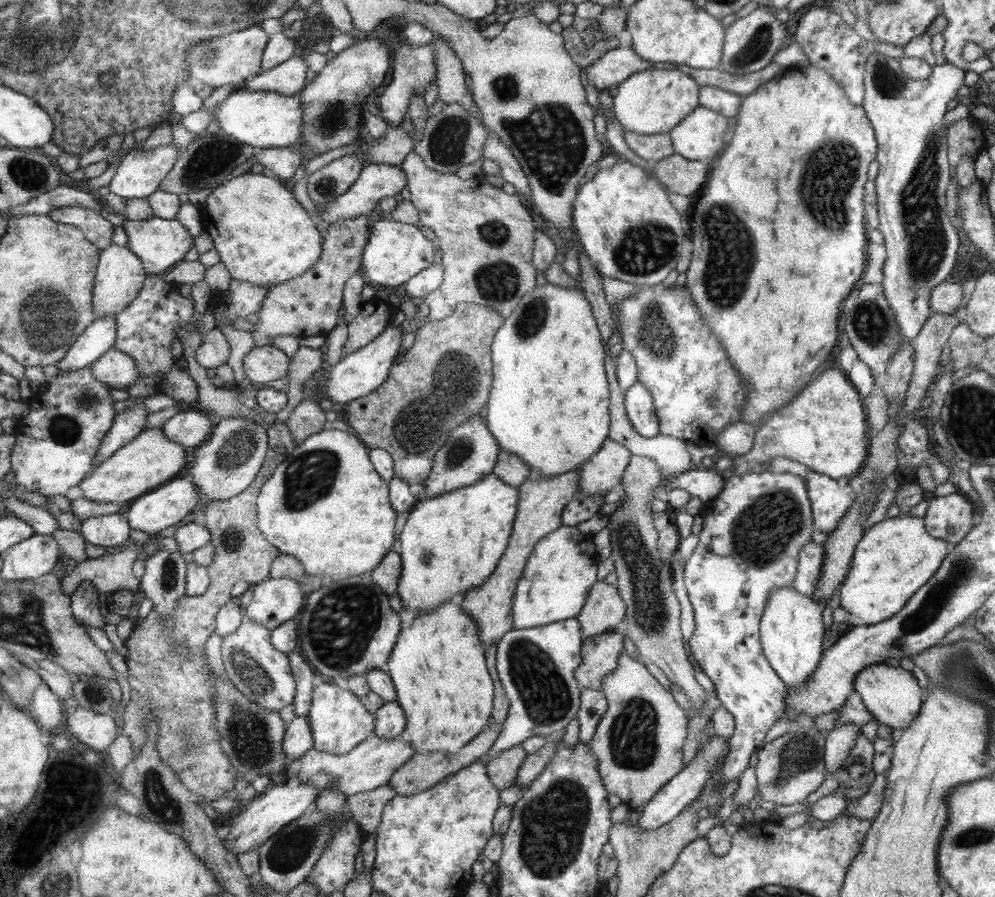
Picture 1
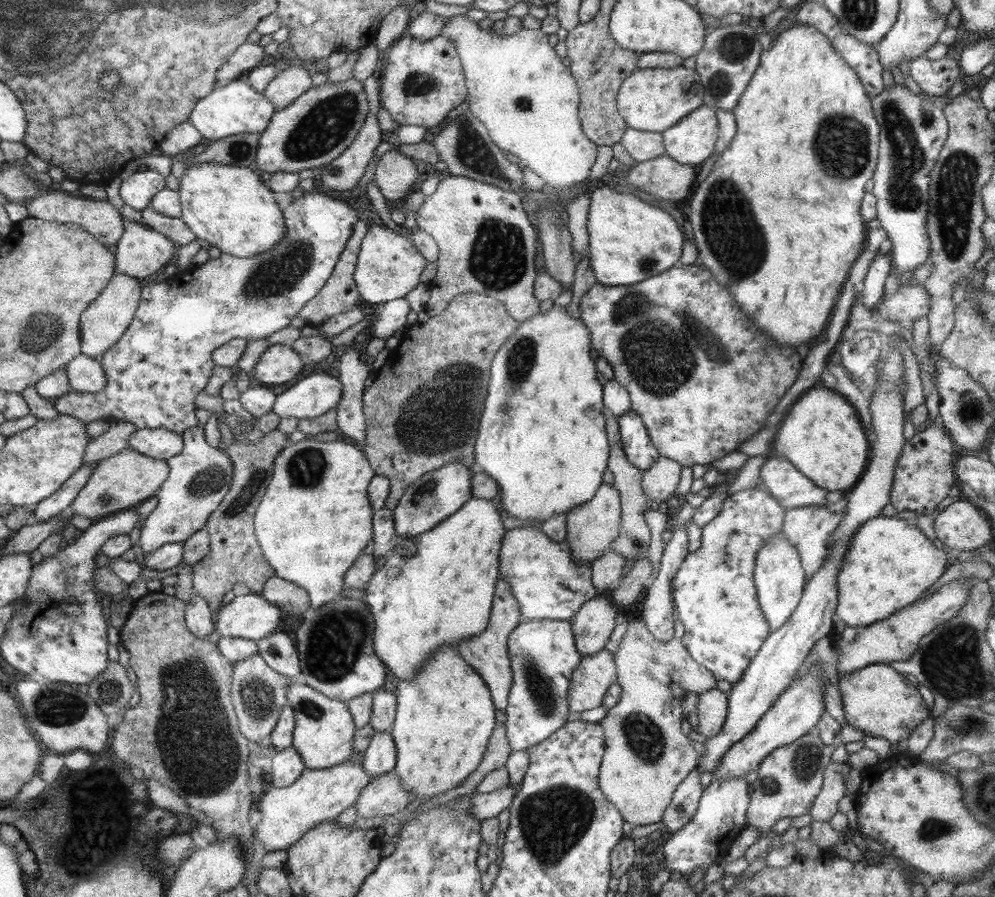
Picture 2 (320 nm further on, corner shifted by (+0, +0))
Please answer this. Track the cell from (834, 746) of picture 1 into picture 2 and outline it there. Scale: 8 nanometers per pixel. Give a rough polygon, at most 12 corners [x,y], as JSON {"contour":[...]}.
{"contour":[[830,762],[810,807],[811,820],[829,822],[848,794],[847,762]]}

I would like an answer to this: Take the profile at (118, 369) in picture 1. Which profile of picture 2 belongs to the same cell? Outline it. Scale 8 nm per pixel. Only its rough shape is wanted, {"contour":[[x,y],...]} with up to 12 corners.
{"contour":[[80,353],[65,369],[73,391],[102,392],[99,358]]}

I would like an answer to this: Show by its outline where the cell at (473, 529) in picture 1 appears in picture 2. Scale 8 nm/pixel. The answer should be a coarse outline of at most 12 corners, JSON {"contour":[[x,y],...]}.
{"contour":[[473,496],[363,597],[399,680],[488,627],[507,531]]}

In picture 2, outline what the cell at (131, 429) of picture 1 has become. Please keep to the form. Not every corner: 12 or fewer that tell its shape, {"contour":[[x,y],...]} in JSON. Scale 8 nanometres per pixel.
{"contour":[[99,462],[78,467],[56,491],[32,507],[32,522],[44,522],[71,506]]}

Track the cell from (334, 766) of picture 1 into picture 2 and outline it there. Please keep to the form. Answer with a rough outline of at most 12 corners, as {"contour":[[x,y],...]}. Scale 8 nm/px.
{"contour":[[351,760],[305,768],[255,814],[266,852],[354,805],[371,778]]}

